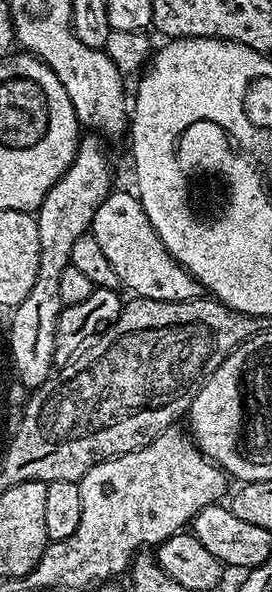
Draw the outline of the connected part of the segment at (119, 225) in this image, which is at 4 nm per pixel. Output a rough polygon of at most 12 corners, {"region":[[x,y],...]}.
{"region":[[134,193],[108,194],[90,234],[137,298],[190,302],[199,281]]}

